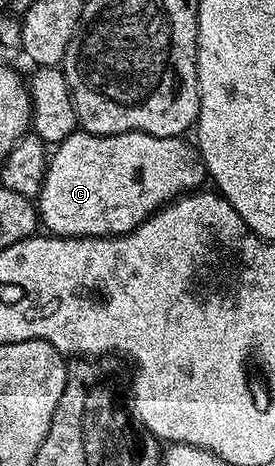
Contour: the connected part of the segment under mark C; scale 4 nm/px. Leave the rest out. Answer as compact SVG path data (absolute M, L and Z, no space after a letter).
M75 132L70 138L64 138L52 151L49 162L49 171L45 177L45 183L39 195L39 222L46 226L48 233L63 238L107 238L119 234L126 234L135 229L140 222L145 222L162 206L198 189L201 181L206 181L207 171L205 161L201 159L201 152L192 141L184 142L184 137L164 138L163 136L151 136L147 132L123 132L122 134L87 134Z

